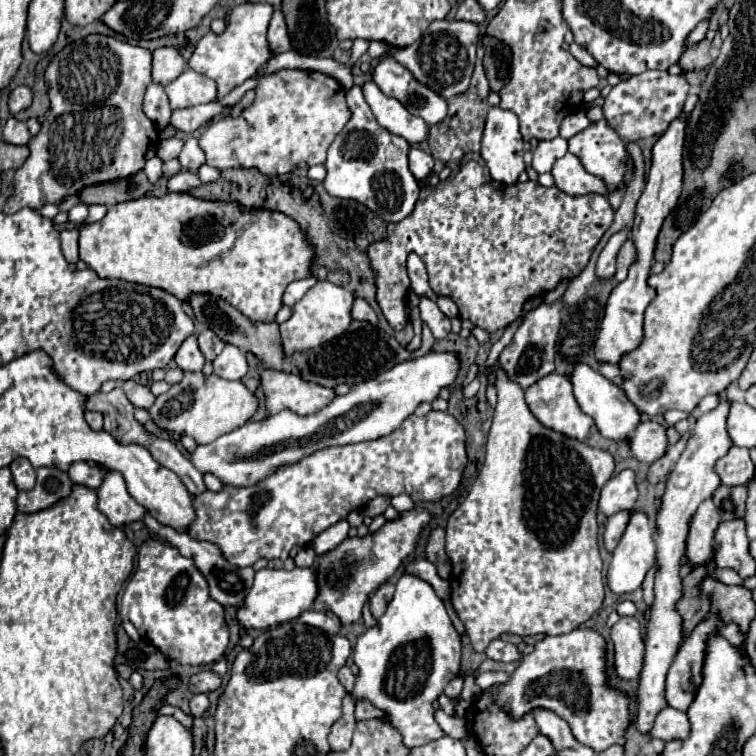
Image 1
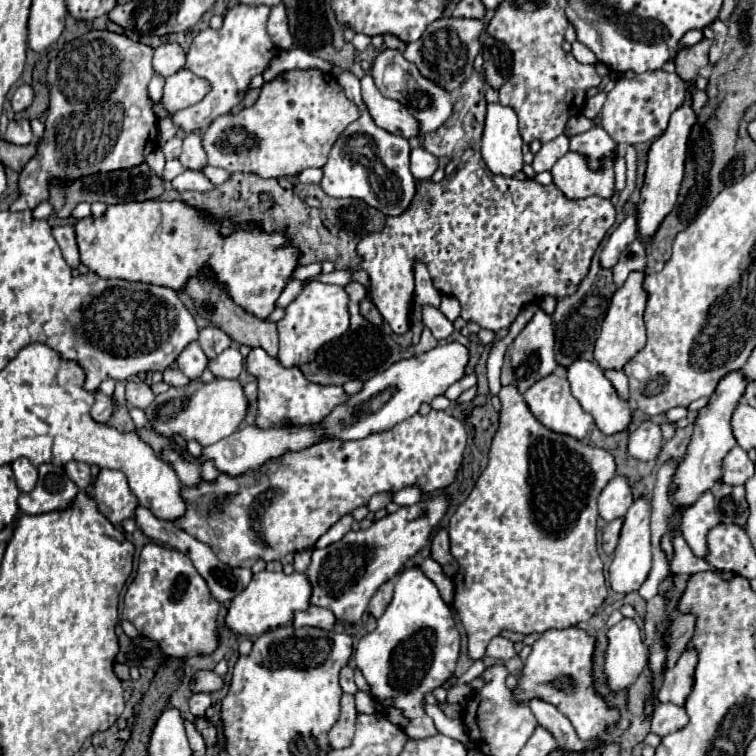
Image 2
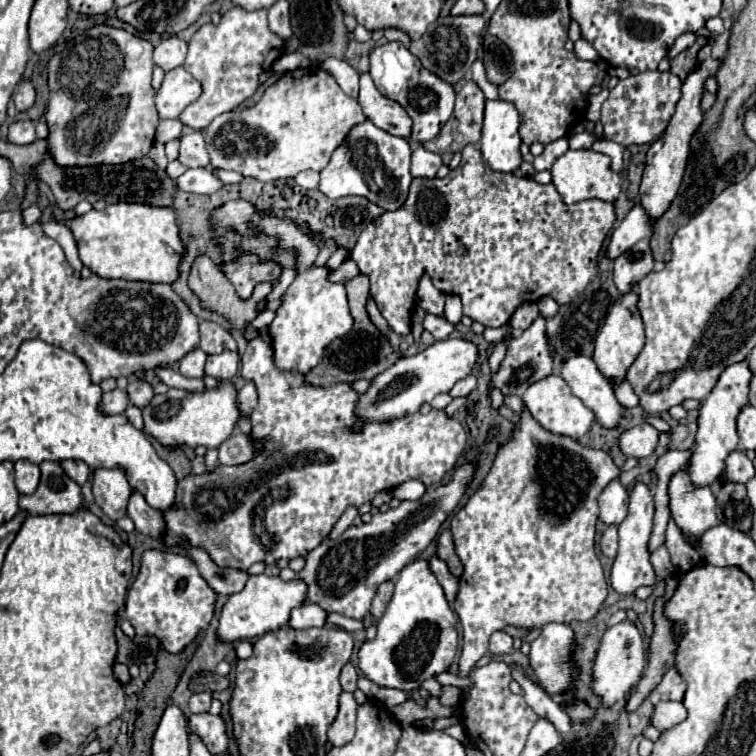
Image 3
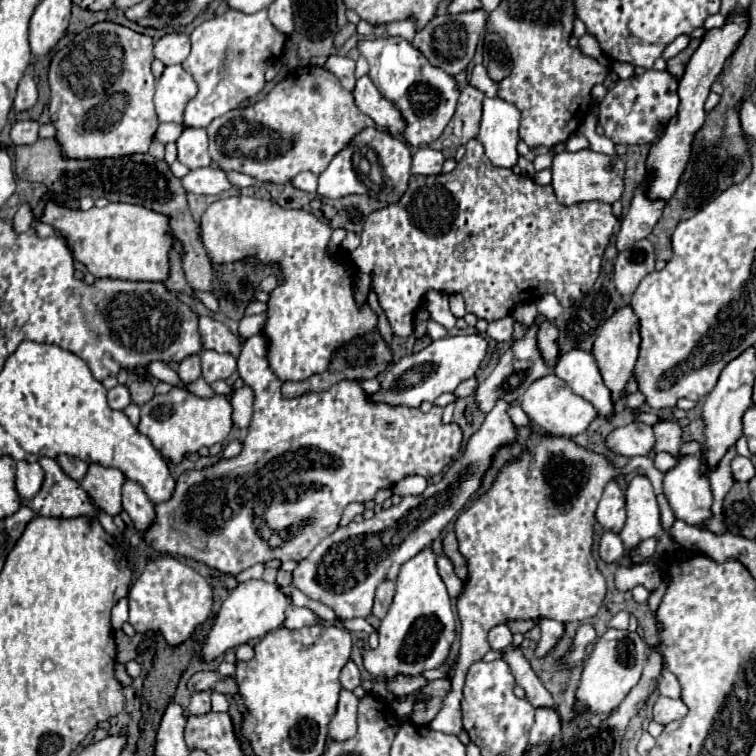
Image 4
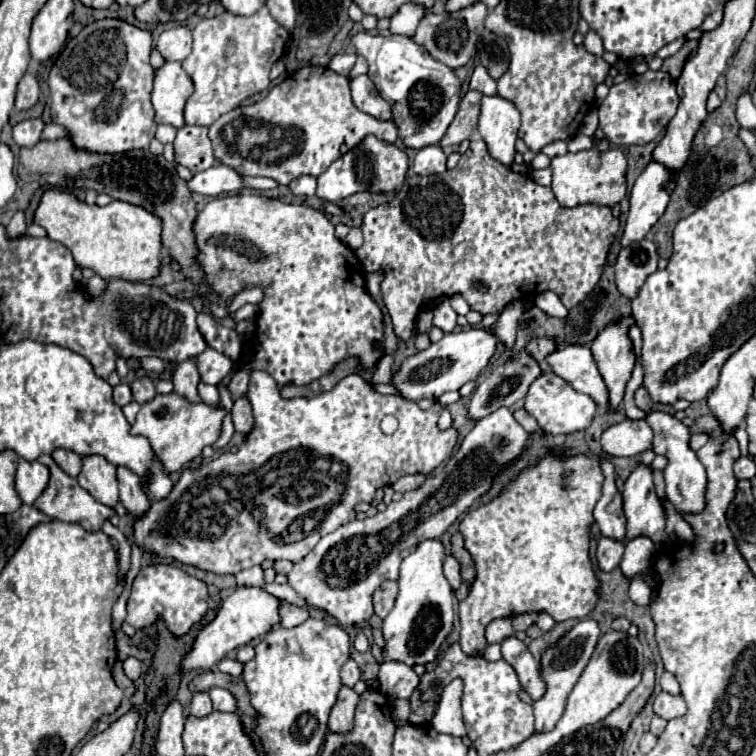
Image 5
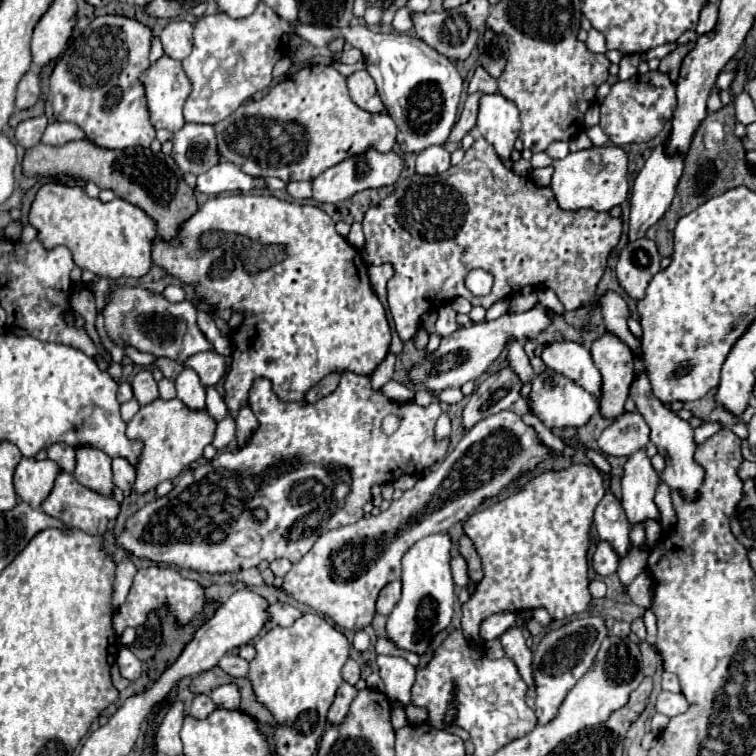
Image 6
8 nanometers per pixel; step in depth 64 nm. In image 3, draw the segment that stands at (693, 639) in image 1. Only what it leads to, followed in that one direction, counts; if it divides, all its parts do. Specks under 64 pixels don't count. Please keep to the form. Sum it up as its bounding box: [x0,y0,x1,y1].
[658,670,686,700]

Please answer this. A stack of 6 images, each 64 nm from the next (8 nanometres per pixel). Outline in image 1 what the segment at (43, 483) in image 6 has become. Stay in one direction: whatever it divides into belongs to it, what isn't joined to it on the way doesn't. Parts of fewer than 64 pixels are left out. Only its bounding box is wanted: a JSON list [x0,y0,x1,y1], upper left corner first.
[10,458,36,490]

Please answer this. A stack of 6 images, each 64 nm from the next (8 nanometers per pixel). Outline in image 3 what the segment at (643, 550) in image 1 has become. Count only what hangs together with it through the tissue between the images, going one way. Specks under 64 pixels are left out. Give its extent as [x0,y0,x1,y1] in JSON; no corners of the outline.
[610,482,656,594]

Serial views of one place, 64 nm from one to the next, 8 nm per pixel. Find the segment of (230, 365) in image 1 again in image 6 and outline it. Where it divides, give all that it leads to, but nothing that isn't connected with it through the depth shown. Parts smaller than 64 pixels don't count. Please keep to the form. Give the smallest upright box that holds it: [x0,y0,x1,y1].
[184,352,226,386]

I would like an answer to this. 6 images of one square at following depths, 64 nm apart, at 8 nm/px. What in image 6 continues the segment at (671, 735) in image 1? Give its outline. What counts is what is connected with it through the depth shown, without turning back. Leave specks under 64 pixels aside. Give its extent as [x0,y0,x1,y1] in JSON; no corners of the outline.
[656,692,688,718]

